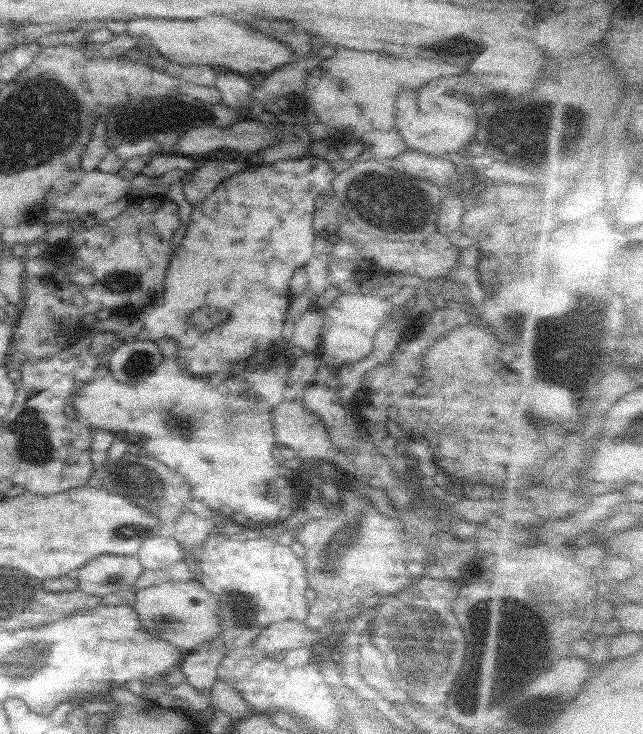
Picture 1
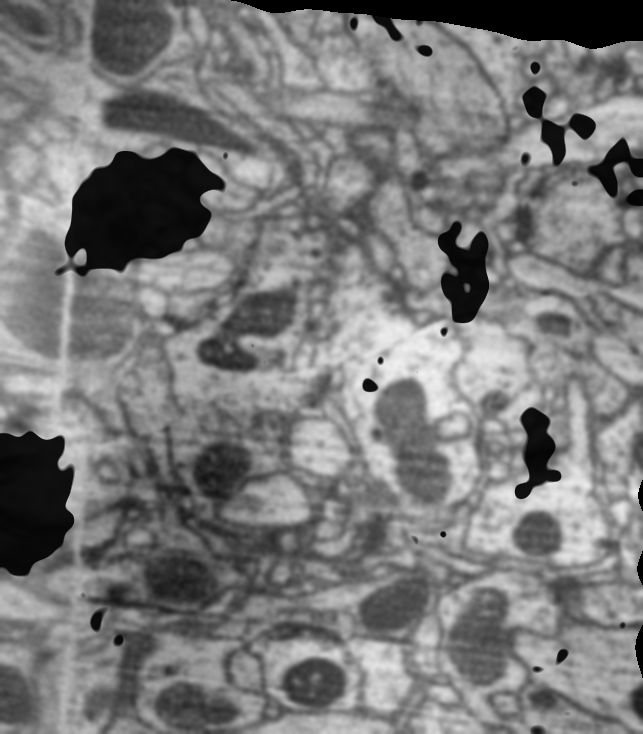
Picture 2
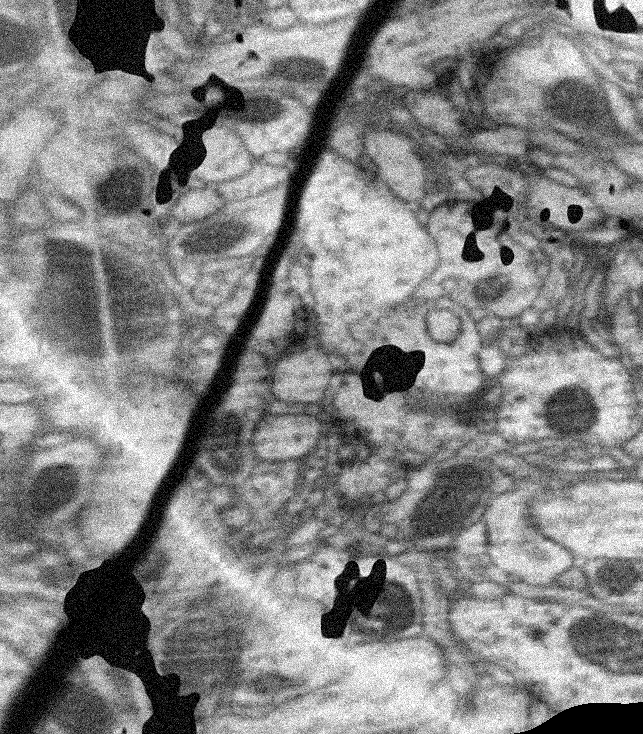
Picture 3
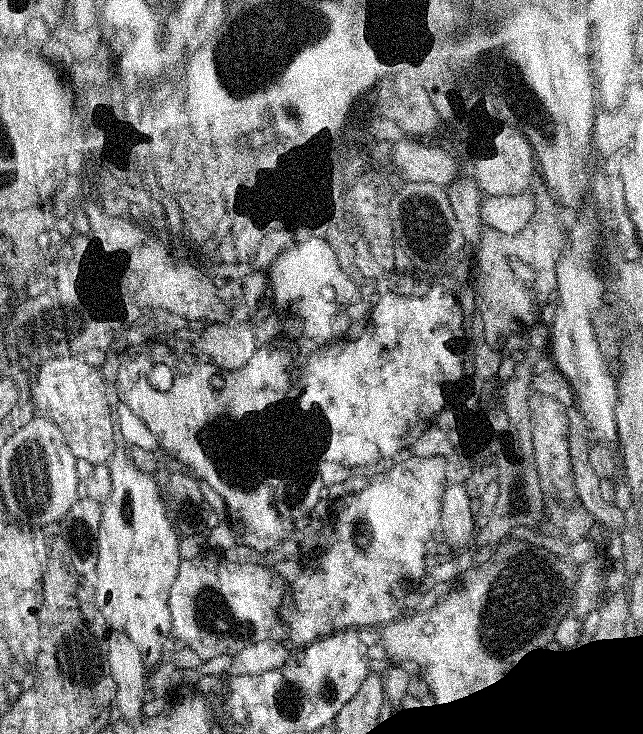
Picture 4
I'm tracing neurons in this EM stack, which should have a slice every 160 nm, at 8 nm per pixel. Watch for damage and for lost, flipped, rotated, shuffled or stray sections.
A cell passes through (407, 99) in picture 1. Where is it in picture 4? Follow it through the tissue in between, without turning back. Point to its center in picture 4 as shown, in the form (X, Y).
(507, 216)

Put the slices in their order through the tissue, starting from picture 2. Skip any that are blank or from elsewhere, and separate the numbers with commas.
2, 3, 1, 4

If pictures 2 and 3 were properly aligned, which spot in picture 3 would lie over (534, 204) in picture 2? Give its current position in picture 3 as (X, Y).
(491, 73)

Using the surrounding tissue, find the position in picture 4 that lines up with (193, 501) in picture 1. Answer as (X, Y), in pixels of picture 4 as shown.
(151, 451)

